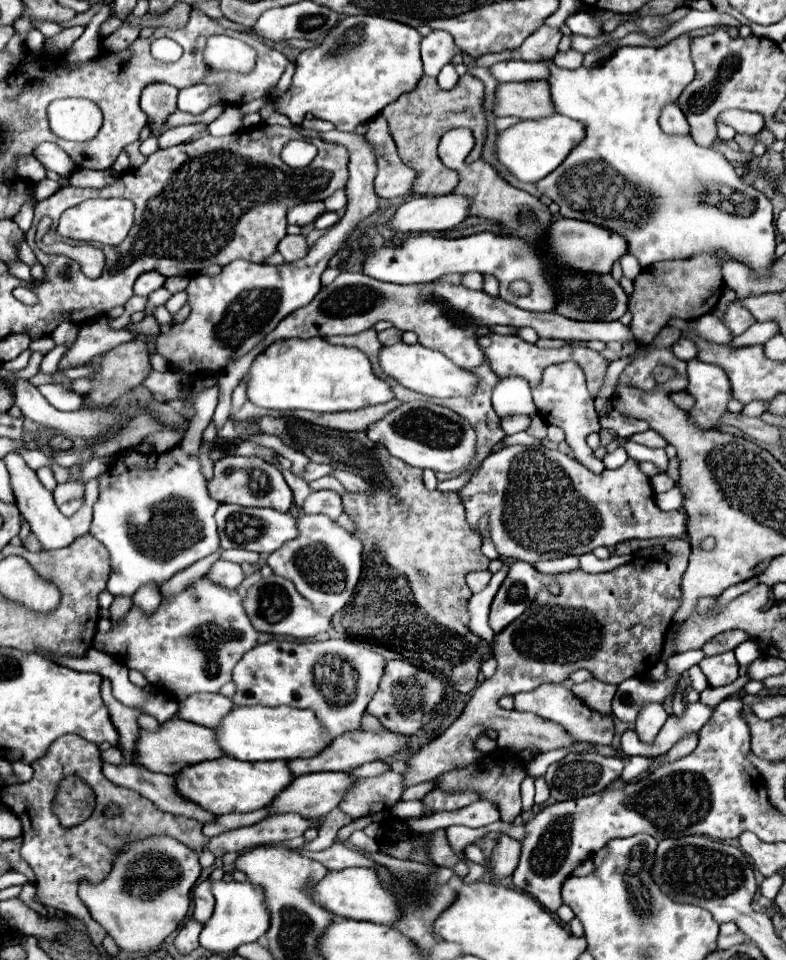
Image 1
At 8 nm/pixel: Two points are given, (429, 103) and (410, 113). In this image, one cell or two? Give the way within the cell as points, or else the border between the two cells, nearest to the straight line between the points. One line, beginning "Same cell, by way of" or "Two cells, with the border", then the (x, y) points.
Same cell, by way of (418, 107)

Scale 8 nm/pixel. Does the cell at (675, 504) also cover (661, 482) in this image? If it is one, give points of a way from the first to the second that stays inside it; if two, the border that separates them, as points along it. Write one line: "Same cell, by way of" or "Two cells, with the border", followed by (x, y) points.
Two cells, with the border (655, 494), (668, 492), (668, 490), (671, 490), (675, 486), (675, 483)

